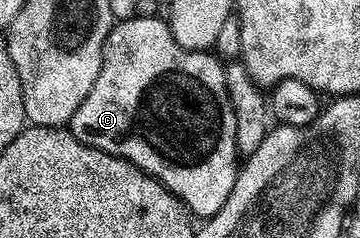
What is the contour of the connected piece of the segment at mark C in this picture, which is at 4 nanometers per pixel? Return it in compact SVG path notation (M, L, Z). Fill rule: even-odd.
M148 17L131 18L113 25L104 41L98 80L94 80L90 96L78 104L70 129L82 144L125 158L151 178L156 178L197 219L207 220L226 204L238 173L234 110L226 92L225 63L207 50L182 48L163 17Z

